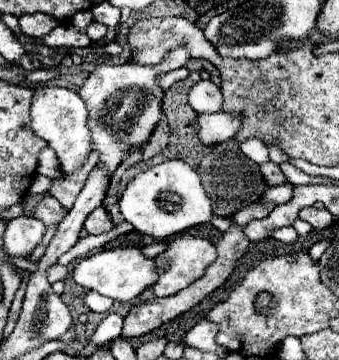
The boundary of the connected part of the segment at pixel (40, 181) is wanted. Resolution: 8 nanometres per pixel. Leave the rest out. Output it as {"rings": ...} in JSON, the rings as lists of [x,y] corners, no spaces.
{"rings":[[[37,174],[35,179],[32,180],[32,184],[28,189],[26,196],[30,194],[41,194],[42,192],[47,192],[52,184],[52,180],[44,175]]]}

